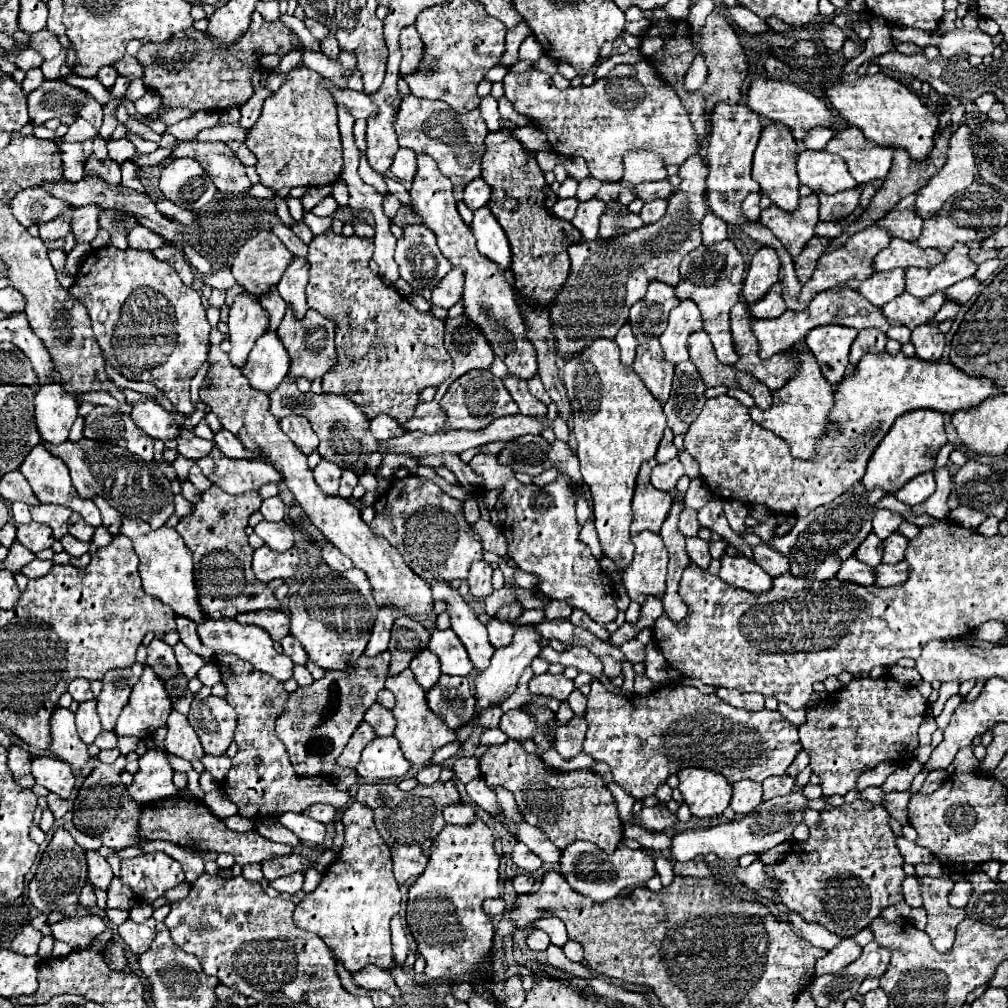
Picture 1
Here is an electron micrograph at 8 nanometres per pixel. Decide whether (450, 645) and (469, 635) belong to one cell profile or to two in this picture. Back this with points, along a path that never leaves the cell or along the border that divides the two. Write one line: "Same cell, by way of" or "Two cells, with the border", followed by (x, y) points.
Two cells, with the border (451, 627), (451, 630), (457, 633), (459, 640), (461, 640), (463, 646), (467, 649), (467, 654), (469, 655), (469, 658), (471, 659), (474, 668)

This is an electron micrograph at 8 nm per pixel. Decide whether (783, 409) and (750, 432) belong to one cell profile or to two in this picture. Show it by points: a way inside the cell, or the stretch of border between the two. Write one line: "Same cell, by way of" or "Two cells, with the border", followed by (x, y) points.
Two cells, with the border (749, 409), (751, 418), (759, 426), (774, 432), (781, 440), (787, 442), (791, 456), (799, 460), (807, 460)

